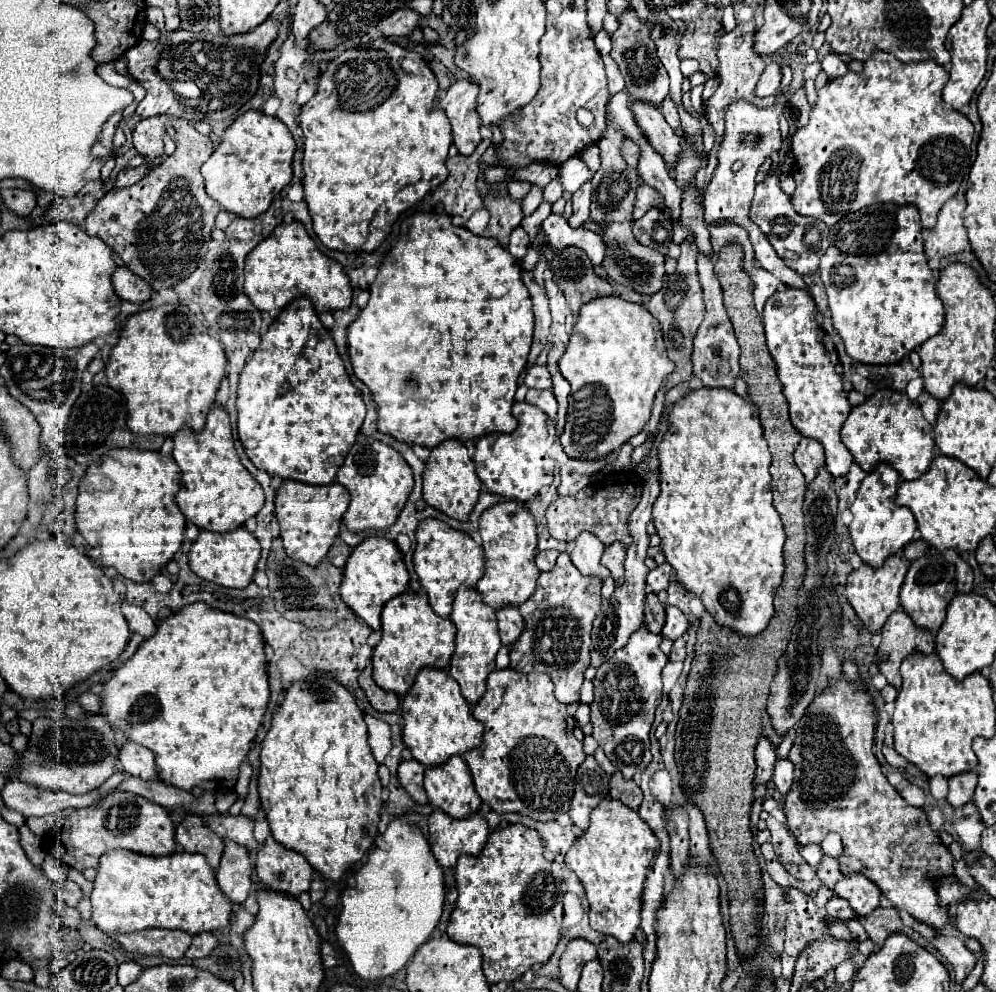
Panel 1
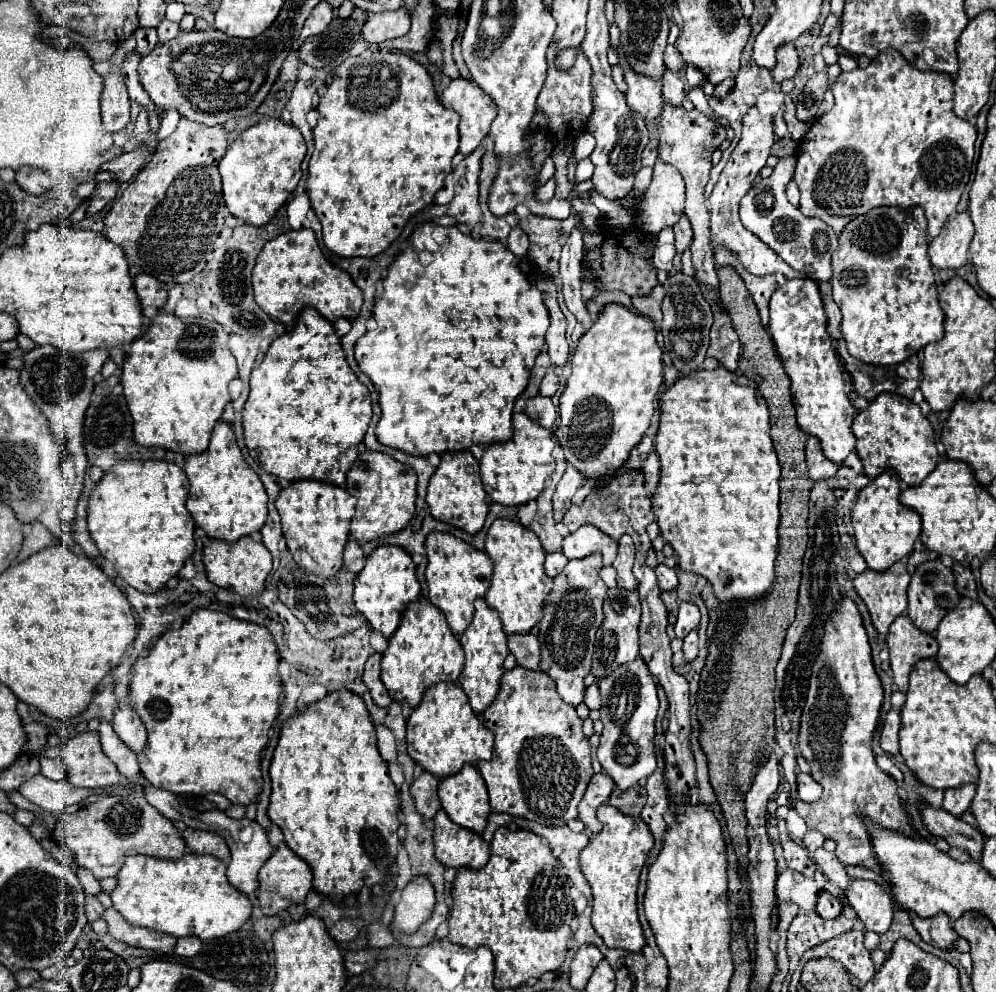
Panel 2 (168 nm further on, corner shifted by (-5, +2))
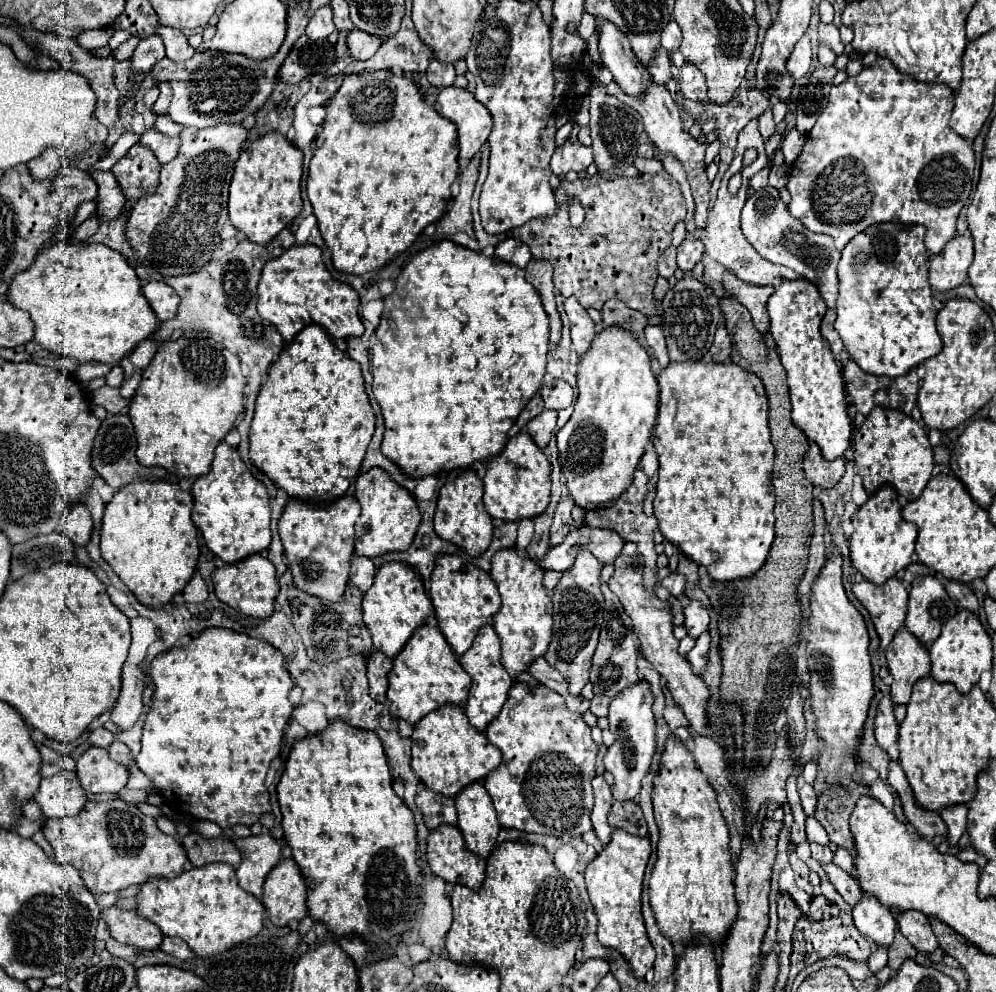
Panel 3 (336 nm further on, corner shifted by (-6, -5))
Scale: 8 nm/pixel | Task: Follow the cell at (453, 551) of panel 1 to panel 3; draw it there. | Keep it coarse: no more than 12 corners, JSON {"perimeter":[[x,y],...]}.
{"perimeter":[[442,555],[430,599],[458,657],[492,625],[500,593],[490,575]]}

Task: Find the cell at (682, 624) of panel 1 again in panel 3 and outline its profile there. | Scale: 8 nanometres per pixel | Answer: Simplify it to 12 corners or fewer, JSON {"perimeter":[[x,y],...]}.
{"perimeter":[[692,599],[684,609],[690,637],[708,631],[710,615]]}

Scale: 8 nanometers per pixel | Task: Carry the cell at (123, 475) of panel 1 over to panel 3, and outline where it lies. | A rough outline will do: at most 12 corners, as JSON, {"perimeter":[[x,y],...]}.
{"perimeter":[[136,481],[106,505],[100,551],[158,609],[198,567],[192,495]]}

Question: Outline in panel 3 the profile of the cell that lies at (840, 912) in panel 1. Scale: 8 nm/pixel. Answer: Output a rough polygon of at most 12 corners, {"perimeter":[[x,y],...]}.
{"perimeter":[[824,895],[812,897],[808,917],[822,919],[828,899]]}

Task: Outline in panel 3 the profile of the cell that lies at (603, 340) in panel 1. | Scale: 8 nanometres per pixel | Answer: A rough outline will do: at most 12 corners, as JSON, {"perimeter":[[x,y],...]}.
{"perimeter":[[608,327],[556,433],[570,497],[632,483],[656,423],[648,351]]}

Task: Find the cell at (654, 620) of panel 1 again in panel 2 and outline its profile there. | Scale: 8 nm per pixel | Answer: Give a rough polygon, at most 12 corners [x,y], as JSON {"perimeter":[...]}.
{"perimeter":[[663,592],[661,600],[669,612],[669,624],[677,620],[679,600],[675,592]]}

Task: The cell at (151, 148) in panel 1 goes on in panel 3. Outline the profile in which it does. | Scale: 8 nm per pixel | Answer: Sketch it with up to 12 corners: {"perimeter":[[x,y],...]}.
{"perimeter":[[94,171],[96,217],[118,219],[124,193],[110,171]]}

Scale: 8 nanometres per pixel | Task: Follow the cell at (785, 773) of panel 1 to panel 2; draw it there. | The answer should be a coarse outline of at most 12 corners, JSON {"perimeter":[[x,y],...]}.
{"perimeter":[[797,772],[797,798],[819,800],[821,786],[809,774]]}

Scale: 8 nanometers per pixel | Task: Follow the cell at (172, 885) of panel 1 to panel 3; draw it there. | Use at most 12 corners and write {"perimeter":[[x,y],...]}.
{"perimeter":[[228,863],[150,879],[138,911],[204,959],[256,937],[264,905]]}

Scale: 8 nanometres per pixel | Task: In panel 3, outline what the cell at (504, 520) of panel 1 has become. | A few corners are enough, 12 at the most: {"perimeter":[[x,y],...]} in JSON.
{"perimeter":[[516,549],[492,559],[494,631],[512,679],[552,641],[542,567]]}

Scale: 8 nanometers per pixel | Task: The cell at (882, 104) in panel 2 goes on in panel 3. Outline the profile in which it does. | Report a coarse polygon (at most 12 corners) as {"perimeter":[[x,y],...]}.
{"perimeter":[[876,59],[832,87],[790,215],[940,253],[974,177],[954,91]]}

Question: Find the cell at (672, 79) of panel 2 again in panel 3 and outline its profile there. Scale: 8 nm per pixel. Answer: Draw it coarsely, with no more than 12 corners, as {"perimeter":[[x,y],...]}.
{"perimeter":[[658,47],[648,63],[650,81],[666,85],[672,79],[670,57]]}

